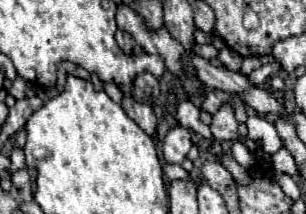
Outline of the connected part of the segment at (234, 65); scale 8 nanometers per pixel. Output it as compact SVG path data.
M229 47L219 50L217 58L226 66L229 70L239 72L242 63L242 57Z

